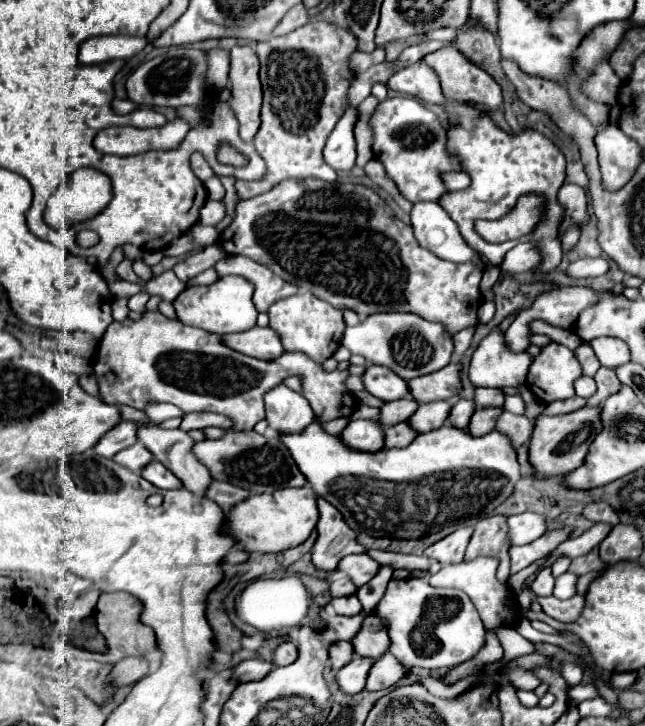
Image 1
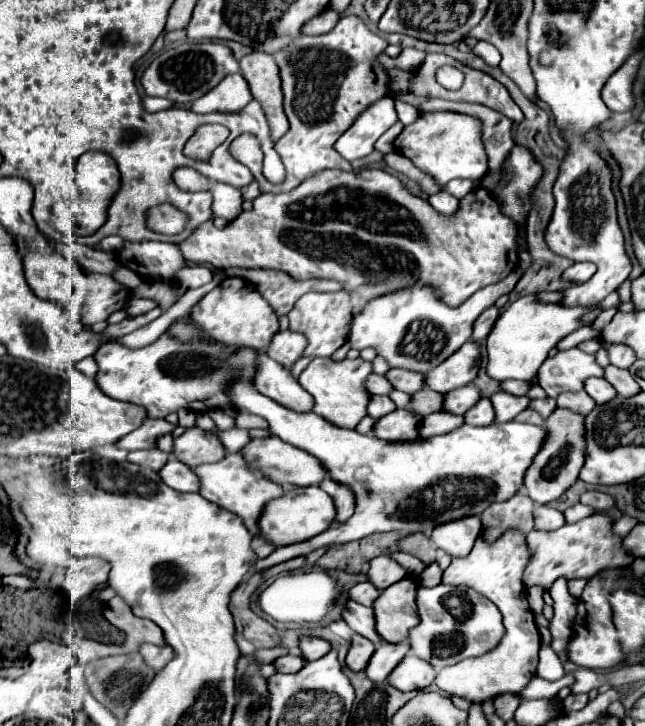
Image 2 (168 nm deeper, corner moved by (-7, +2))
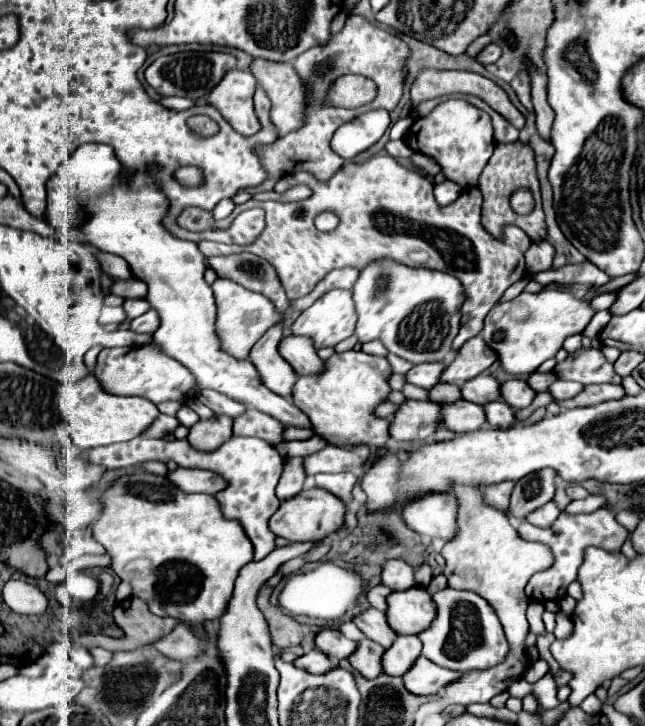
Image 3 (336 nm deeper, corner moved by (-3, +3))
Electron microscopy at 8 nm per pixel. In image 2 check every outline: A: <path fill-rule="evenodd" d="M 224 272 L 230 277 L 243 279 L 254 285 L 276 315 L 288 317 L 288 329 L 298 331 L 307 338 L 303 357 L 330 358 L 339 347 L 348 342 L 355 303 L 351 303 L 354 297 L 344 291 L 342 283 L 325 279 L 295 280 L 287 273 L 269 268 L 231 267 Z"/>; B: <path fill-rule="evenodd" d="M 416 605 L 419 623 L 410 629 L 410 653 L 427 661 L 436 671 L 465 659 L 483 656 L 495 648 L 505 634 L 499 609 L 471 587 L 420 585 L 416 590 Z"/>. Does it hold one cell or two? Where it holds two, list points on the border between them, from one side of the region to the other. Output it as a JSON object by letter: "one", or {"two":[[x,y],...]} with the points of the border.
{"A":{"two":[[342,289],[336,291],[305,292],[293,304],[287,315]]},"B":"one"}

